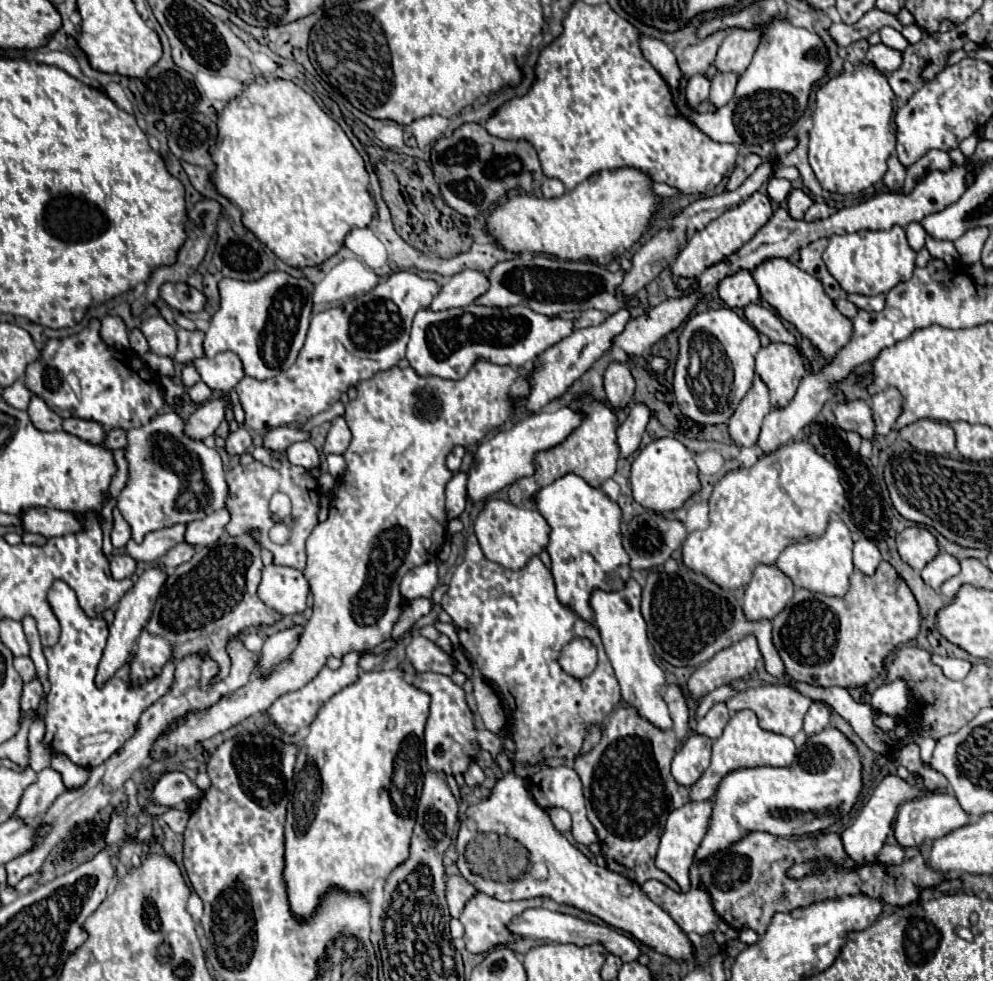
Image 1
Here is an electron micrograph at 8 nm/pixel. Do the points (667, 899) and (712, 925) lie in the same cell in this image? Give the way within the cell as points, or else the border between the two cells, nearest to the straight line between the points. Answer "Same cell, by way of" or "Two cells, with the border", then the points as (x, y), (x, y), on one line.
Same cell, by way of (672, 909), (701, 910)

